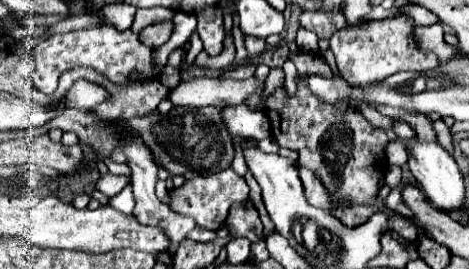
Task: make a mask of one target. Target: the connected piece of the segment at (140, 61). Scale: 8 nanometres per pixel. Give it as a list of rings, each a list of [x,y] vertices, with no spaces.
[[[109,25],[97,27],[97,29],[71,31],[71,33],[63,33],[63,35],[51,35],[49,39],[41,41],[33,53],[33,61],[35,61],[33,83],[41,93],[51,95],[57,89],[57,79],[65,71],[69,71],[73,67],[91,67],[97,73],[105,75],[113,85],[125,87],[129,83],[133,83],[137,77],[149,77],[153,73],[151,53],[153,53],[153,49],[149,49],[145,43],[141,43],[137,33],[133,33],[131,29],[117,31]]]

